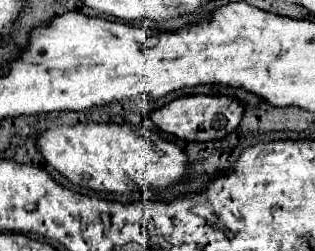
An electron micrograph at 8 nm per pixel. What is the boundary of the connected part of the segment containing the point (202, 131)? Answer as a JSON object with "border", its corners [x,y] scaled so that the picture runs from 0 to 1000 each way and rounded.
{"border":[[[625,375],[625,382],[575,382],[537,414],[524,414],[517,430],[492,438],[479,454],[479,486],[530,526],[549,534],[575,558],[594,566],[670,566],[670,558],[702,558],[721,534],[733,534],[752,494],[765,486],[765,454],[771,454],[771,422],[752,398],[714,390],[714,382],[651,382],[651,375]]]}

